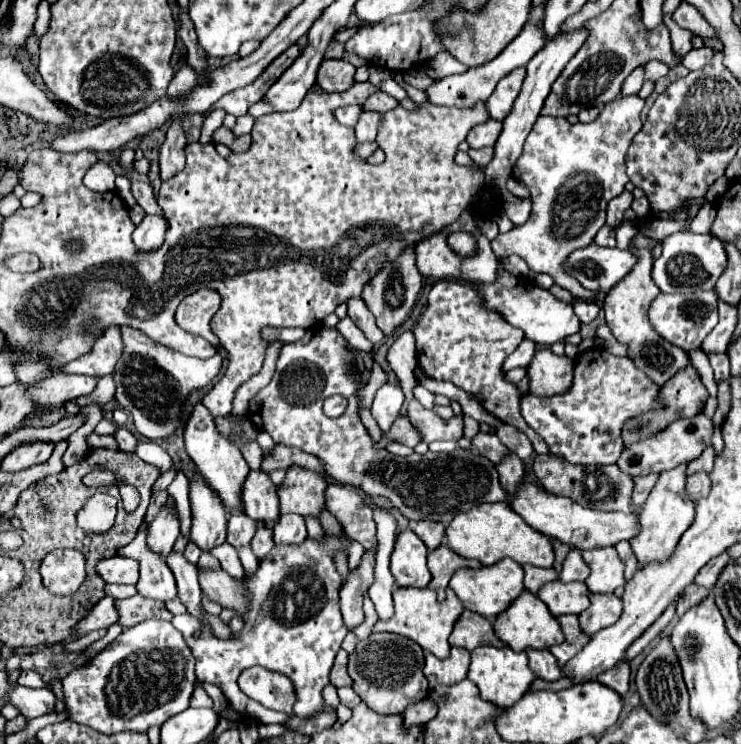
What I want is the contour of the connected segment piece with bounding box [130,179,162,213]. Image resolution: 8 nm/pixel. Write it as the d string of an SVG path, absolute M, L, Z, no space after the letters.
M132 179L132 185L130 185L130 191L136 199L136 203L146 211L146 213L162 213L160 205L156 203L156 197L152 193L152 185L148 181L138 181L138 179Z

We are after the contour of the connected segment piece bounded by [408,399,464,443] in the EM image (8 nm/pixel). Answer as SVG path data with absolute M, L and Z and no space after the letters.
M416 399L408 403L408 419L414 427L420 431L420 441L432 443L432 441L458 441L462 437L462 415L452 419L442 419L434 411L424 409Z

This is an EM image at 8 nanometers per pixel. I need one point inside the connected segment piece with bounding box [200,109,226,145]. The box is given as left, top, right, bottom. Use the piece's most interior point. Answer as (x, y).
(216, 117)

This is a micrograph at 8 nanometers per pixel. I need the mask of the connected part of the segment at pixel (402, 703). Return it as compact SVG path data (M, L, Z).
M372 633L368 639L358 641L356 651L350 655L348 671L354 679L354 691L376 713L402 713L410 703L422 701L428 691L428 681L422 673L424 653L420 645L408 637L394 633Z

